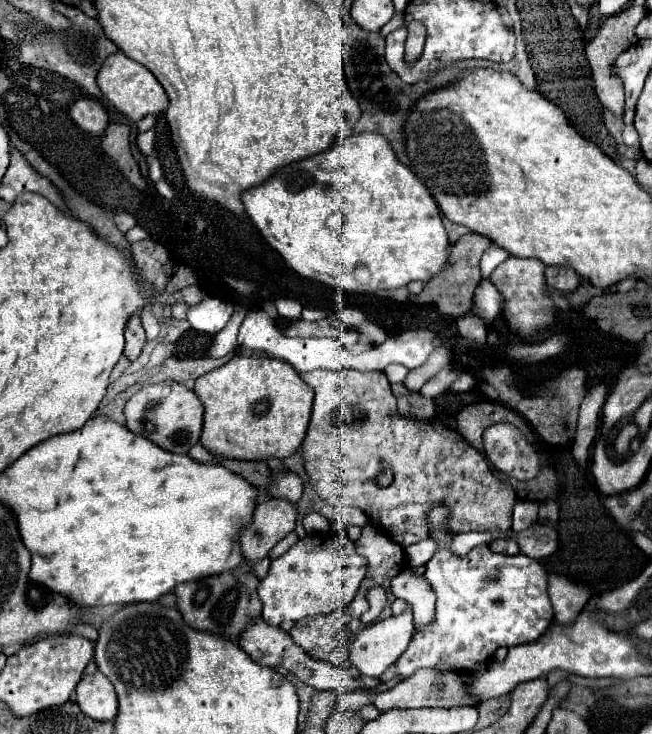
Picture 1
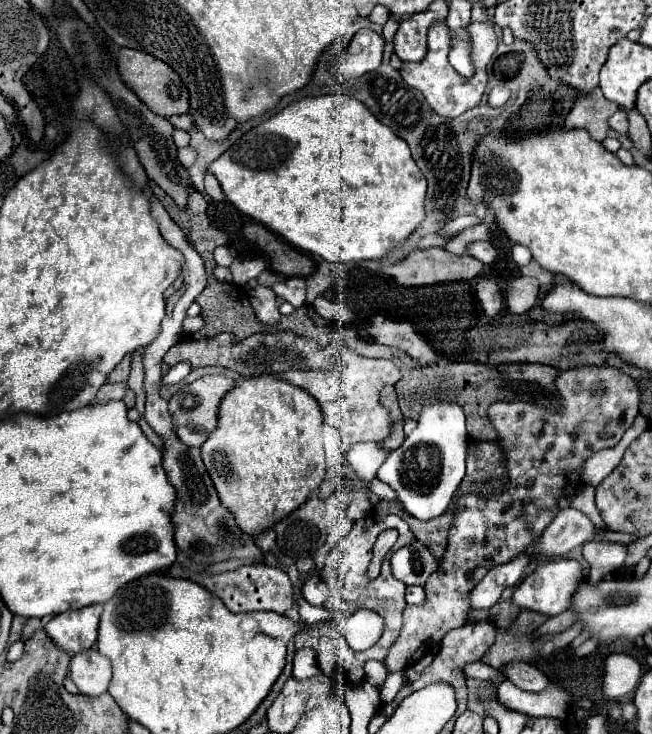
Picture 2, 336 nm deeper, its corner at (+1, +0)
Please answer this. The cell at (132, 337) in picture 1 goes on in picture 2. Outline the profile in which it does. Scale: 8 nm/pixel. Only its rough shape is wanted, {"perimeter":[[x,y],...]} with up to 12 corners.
{"perimeter":[[127,355],[107,377],[109,383],[127,383],[131,355]]}

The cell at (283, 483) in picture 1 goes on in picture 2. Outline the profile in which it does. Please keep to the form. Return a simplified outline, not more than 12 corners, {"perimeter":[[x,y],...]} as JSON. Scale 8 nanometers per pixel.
{"perimeter":[[299,599],[301,620],[309,626],[335,614]]}

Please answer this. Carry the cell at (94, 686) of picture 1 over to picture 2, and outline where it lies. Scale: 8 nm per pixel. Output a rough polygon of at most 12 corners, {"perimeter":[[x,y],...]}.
{"perimeter":[[93,645],[71,657],[69,677],[83,695],[107,691],[111,663]]}

